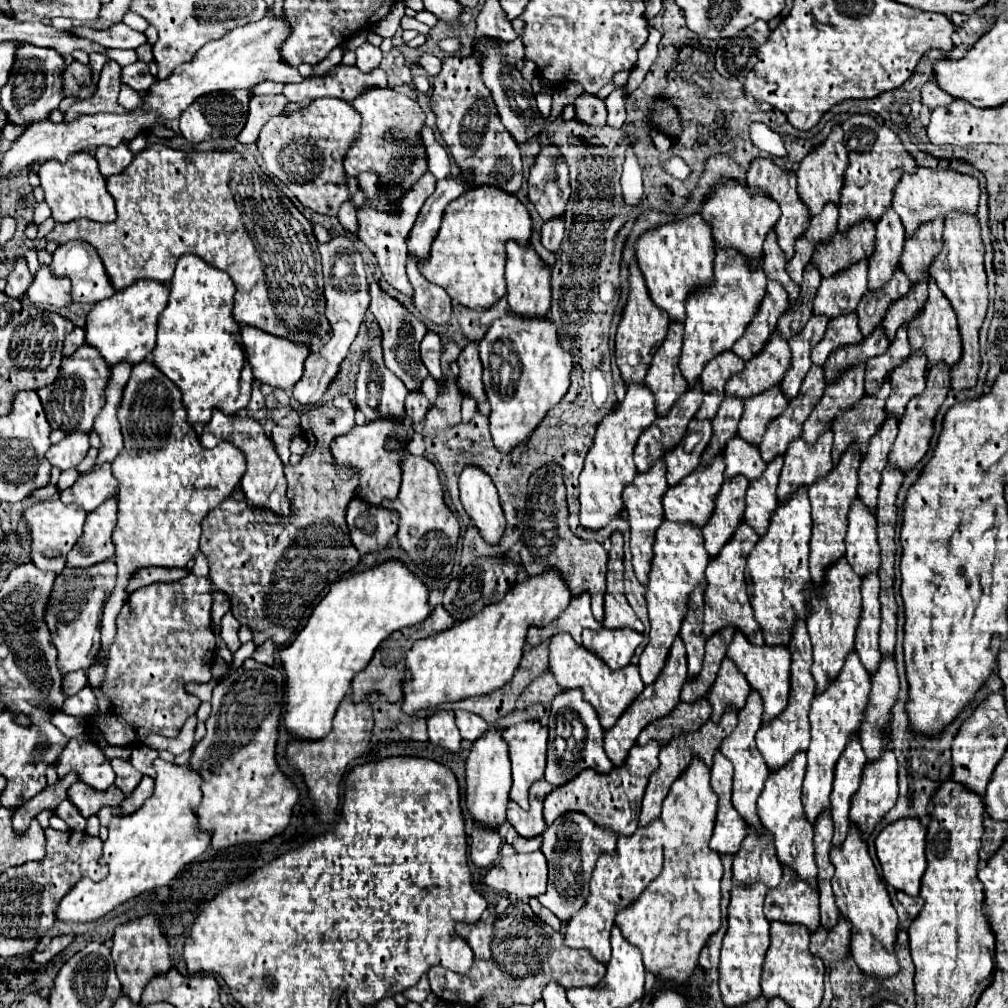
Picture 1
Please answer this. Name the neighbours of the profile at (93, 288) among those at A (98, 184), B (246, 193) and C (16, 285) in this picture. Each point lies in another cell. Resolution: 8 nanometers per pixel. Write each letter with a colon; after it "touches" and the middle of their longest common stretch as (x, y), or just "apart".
A: apart
B: touches (99, 257)
C: apart

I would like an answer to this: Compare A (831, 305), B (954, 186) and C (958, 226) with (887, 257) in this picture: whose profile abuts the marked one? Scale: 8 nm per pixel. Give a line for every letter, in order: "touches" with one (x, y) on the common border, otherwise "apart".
A: touches (866, 273)
B: touches (899, 217)
C: apart

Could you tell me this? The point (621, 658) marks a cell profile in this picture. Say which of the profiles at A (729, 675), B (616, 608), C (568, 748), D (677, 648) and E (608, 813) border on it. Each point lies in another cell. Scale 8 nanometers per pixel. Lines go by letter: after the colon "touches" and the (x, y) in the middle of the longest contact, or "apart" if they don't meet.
A: apart
B: touches (623, 627)
C: apart
D: apart
E: apart

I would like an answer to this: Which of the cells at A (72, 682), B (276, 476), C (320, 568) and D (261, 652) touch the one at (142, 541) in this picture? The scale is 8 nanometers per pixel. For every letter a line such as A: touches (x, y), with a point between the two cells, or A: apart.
A: touches (87, 678)
B: touches (236, 446)
C: touches (207, 514)
D: apart

